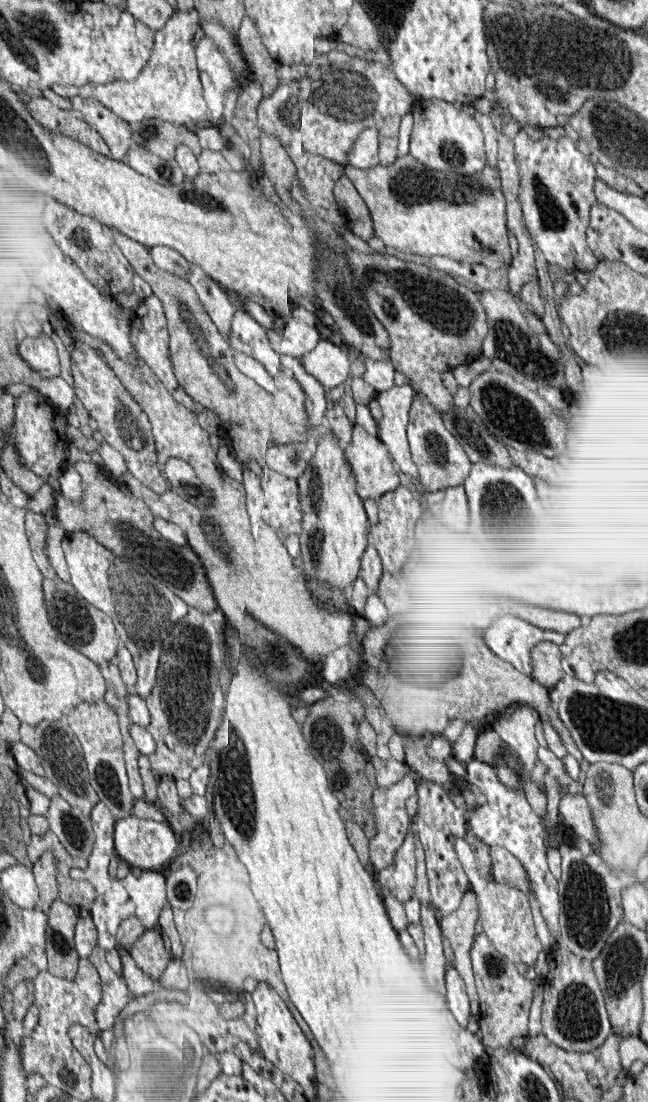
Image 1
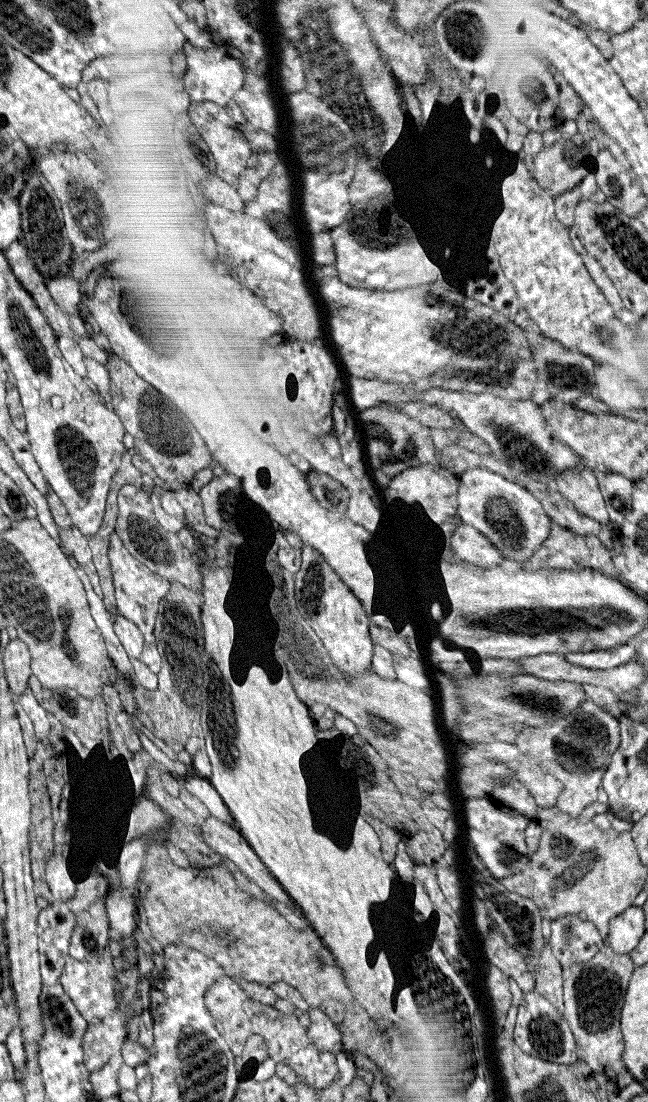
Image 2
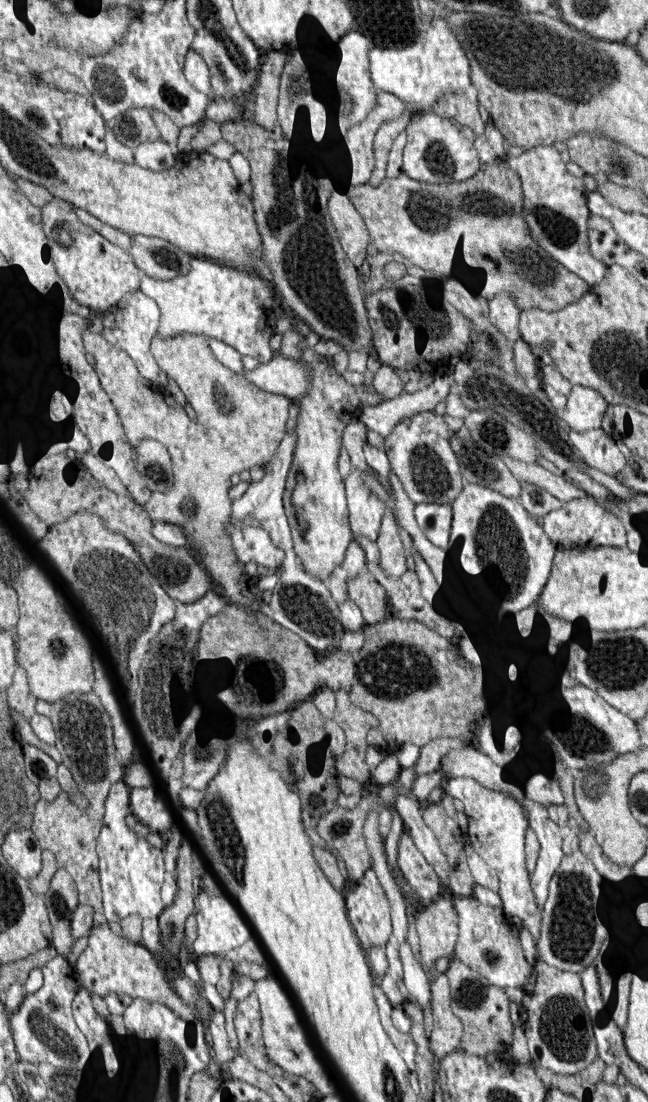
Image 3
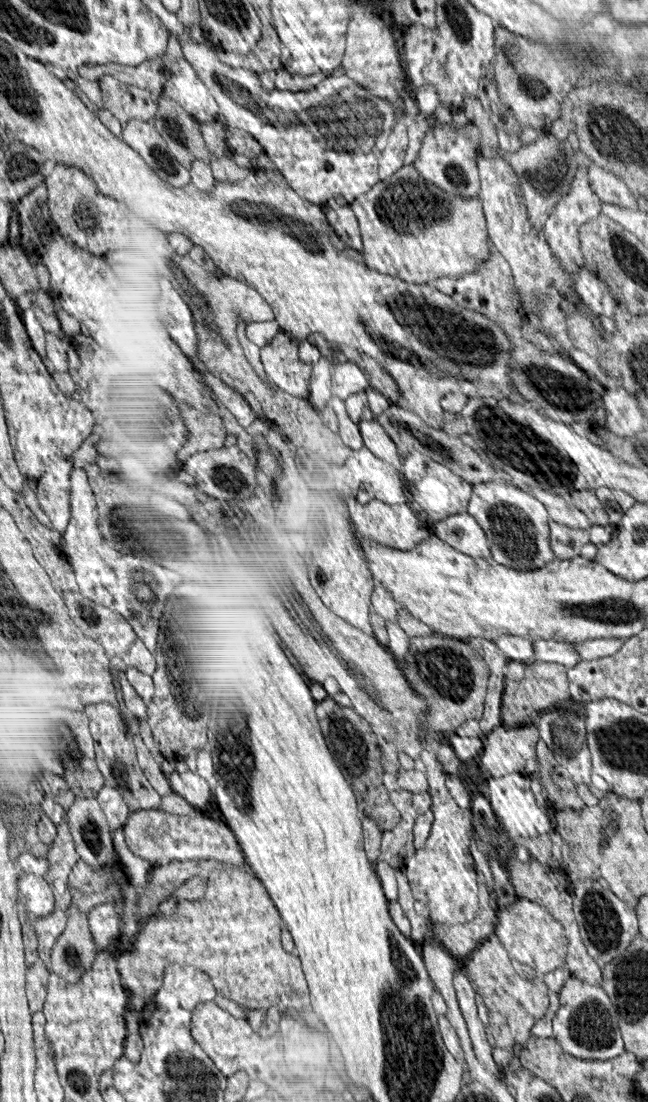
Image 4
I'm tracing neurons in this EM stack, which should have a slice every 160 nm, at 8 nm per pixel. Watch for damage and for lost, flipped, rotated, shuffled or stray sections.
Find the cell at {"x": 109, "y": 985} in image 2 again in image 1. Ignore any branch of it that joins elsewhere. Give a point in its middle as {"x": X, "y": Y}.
{"x": 49, "y": 1051}

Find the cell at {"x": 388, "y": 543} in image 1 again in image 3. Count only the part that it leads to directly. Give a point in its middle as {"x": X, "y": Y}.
{"x": 393, "y": 558}

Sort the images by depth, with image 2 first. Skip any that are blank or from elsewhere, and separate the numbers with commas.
2, 4, 1, 3

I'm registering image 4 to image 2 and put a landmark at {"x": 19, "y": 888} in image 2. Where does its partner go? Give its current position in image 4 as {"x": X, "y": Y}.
{"x": 9, "y": 918}

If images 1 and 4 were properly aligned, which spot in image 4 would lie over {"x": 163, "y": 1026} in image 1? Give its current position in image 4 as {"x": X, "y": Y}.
{"x": 182, "y": 1026}

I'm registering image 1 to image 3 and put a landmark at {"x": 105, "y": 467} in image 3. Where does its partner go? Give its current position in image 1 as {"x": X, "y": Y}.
{"x": 121, "y": 469}

